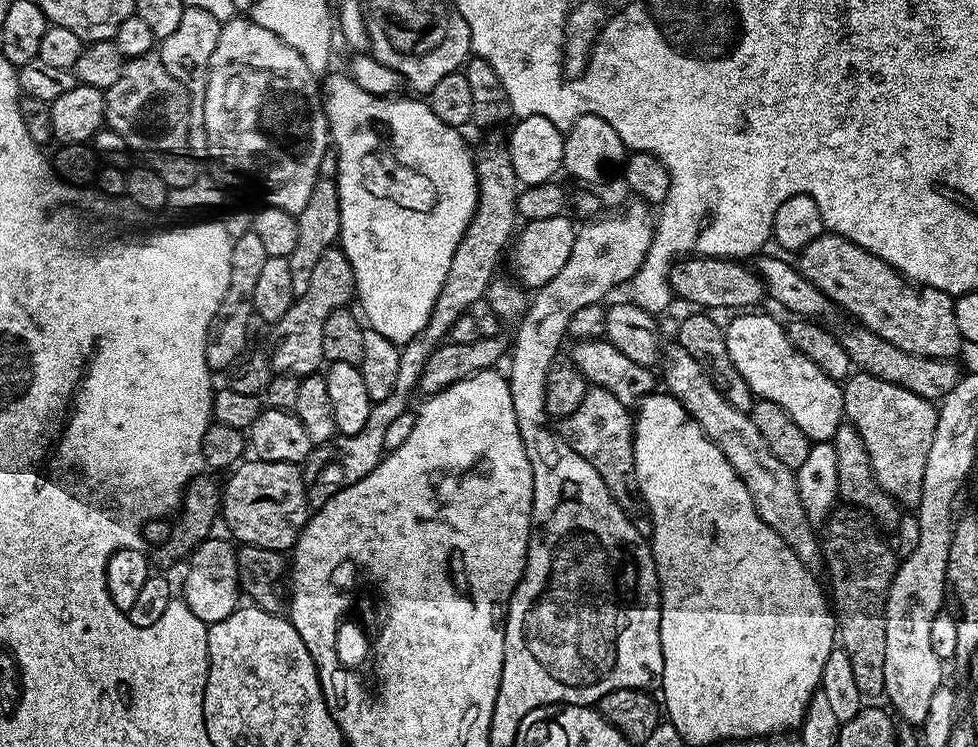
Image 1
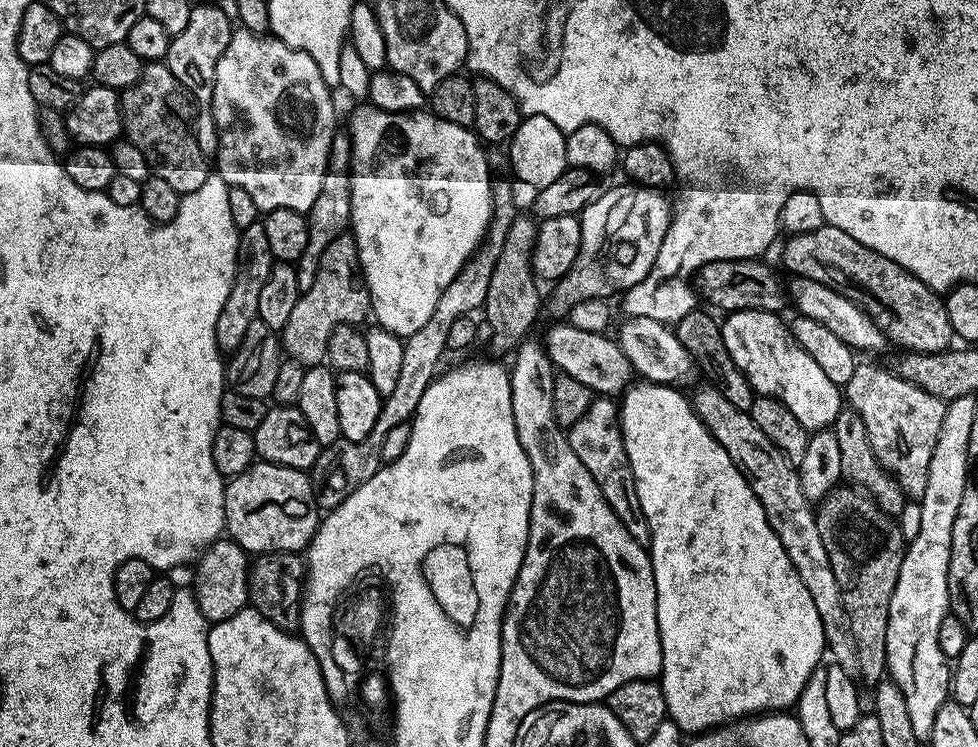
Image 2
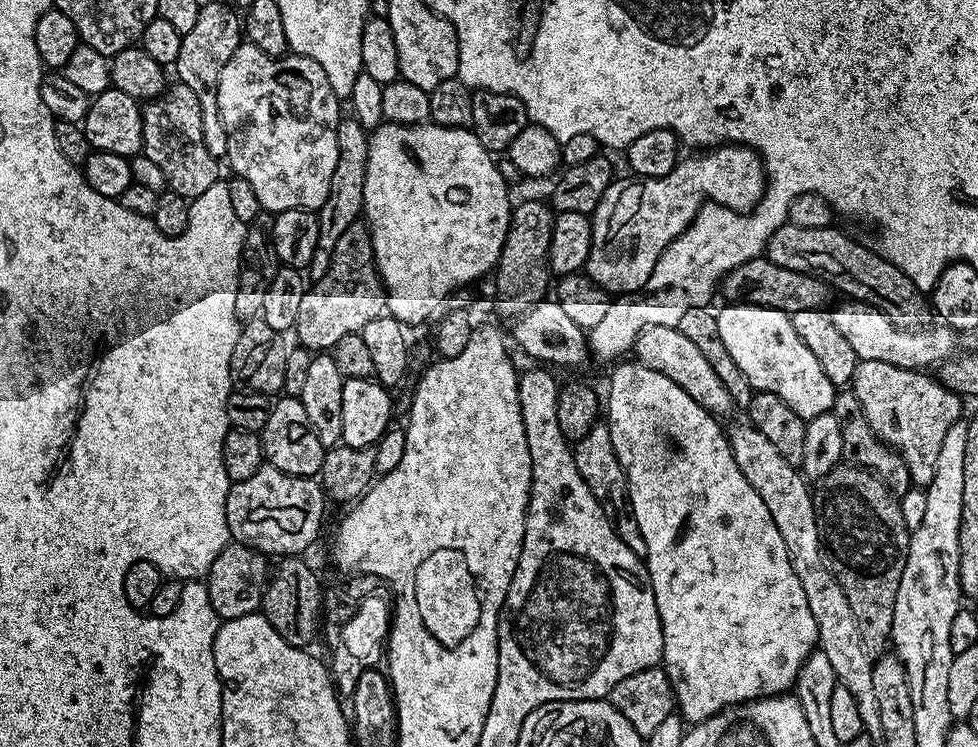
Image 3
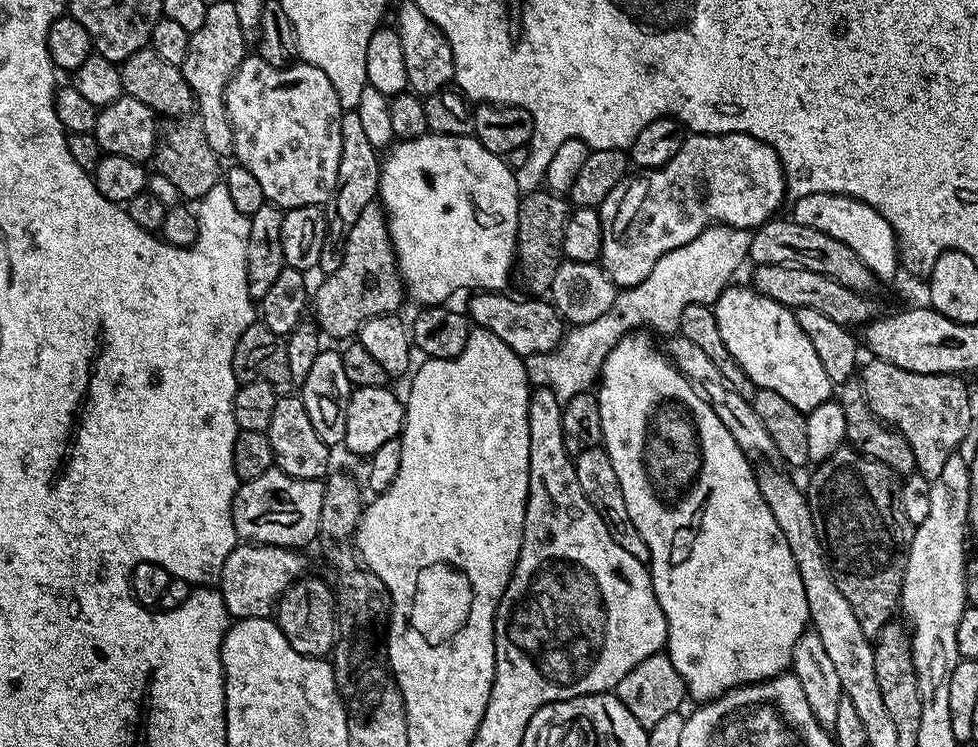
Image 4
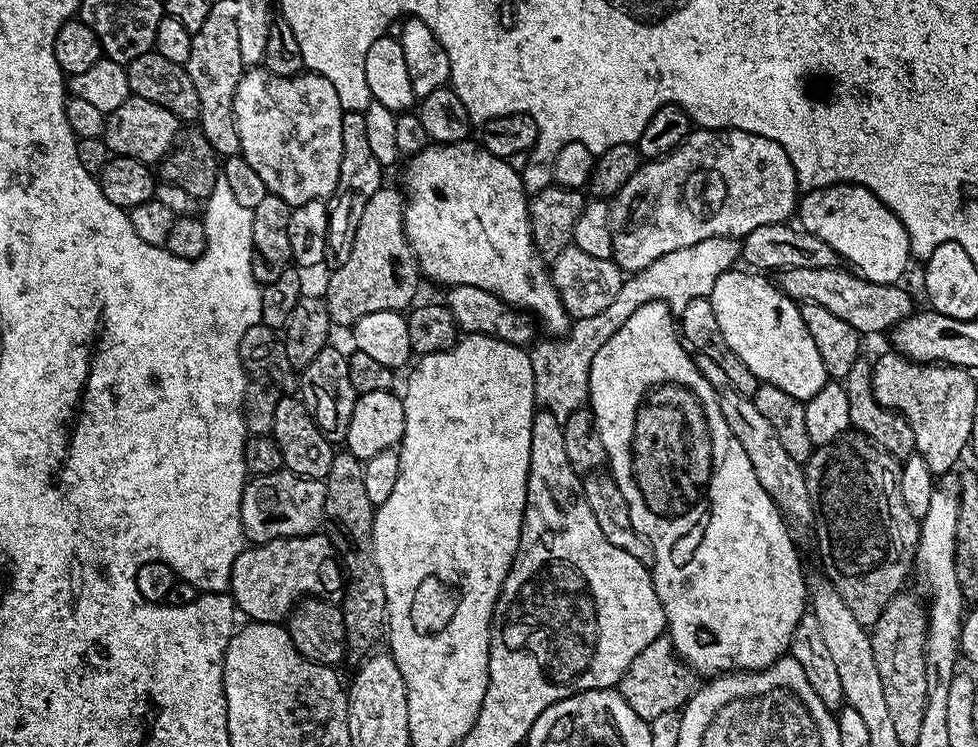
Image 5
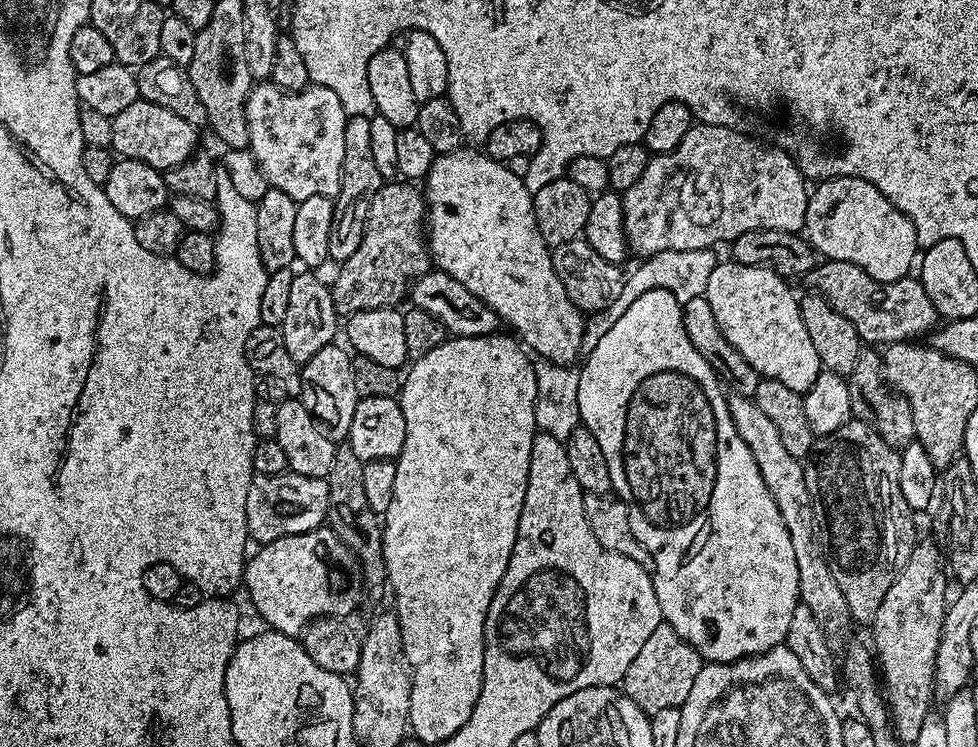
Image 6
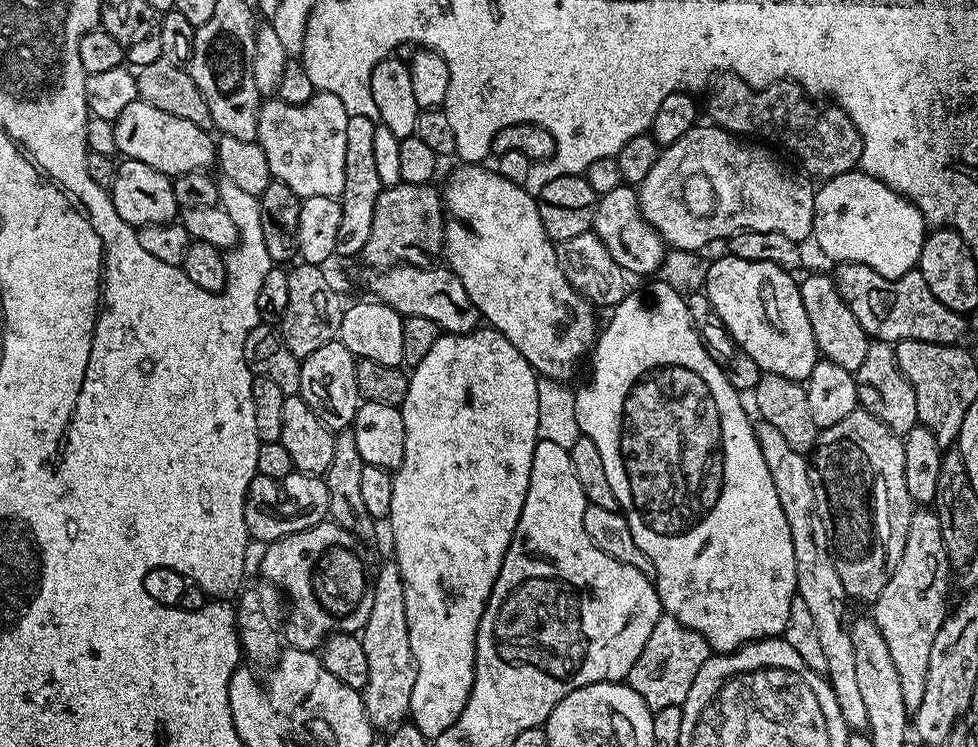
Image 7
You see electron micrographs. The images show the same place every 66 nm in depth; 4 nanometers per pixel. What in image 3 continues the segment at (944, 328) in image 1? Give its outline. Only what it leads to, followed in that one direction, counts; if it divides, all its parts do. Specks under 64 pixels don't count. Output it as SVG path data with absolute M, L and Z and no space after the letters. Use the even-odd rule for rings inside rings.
M789 222L770 234L766 255L770 262L786 266L786 270L798 270L802 274L825 280L837 293L845 292L849 301L882 310L890 322L899 324L902 328L919 325L923 321L920 319L930 312L925 293L919 292L907 274L898 270L898 266L891 264L875 247L872 248L839 232L836 226L815 228Z

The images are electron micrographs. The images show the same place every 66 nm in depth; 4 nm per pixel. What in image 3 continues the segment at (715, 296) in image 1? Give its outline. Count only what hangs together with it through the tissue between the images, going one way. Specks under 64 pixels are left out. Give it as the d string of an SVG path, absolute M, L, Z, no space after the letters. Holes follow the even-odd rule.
M767 255L756 256L750 262L742 262L742 266L727 272L722 281L722 296L723 292L725 301L766 306L789 314L798 310L827 309L828 299L834 296L833 289L825 280L802 274L798 270L786 270L786 266L778 266L778 262L770 262Z

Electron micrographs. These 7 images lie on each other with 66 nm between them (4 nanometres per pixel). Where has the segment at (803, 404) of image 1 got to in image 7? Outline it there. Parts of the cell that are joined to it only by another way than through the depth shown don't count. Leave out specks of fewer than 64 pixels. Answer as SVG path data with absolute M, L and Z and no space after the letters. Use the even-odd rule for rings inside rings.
M721 254L712 265L707 265L702 291L710 298L714 310L718 310L718 318L722 318L734 342L738 342L738 346L758 362L761 373L782 374L782 378L804 382L814 370L818 353L814 330L810 330L810 318L806 318L806 310L802 307L797 277L792 276L795 275L789 269L774 266L774 262L746 262L742 258Z

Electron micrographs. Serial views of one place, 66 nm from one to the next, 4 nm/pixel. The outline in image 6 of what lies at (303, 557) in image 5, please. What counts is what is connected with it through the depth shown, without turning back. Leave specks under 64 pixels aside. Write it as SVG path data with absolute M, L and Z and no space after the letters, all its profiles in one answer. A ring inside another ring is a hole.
M321 526L302 534L283 536L257 549L253 556L251 553L247 557L242 588L248 591L257 614L268 623L265 625L271 631L299 637L312 620L324 616L348 618L359 606L360 592L365 591L360 561L330 527Z

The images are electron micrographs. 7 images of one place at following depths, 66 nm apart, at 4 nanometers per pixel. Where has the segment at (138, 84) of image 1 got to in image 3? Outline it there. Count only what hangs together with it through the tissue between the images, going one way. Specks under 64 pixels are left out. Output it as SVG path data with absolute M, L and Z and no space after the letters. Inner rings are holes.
M173 83L161 96L143 105L144 146L142 155L150 158L166 174L166 182L171 191L191 202L196 196L206 194L210 186L221 179L217 157L206 150L202 142L202 106L190 86Z

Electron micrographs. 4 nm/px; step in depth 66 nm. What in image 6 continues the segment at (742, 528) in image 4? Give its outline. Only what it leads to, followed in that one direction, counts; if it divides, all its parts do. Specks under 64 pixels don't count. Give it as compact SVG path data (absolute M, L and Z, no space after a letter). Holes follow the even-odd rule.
M655 288L646 290L646 294L638 294L638 298L630 302L626 314L622 314L622 318L618 318L618 322L614 322L614 326L610 326L610 330L606 330L606 334L595 340L591 347L592 353L583 357L584 368L579 369L580 423L592 431L594 438L598 438L598 446L602 446L602 454L606 454L606 462L610 466L612 492L628 505L630 530L634 530L634 538L638 538L638 542L642 542L642 546L646 546L646 550L654 558L656 570L651 573L651 578L663 623L674 626L674 630L678 630L678 634L687 644L694 646L704 662L733 664L735 660L760 656L766 650L781 647L786 638L786 630L790 630L790 618L794 615L796 605L800 603L798 562L794 562L794 545L790 543L790 534L786 530L786 522L782 522L782 514L778 514L778 506L774 506L774 498L770 498L766 490L766 482L762 482L762 474L758 470L758 462L754 462L754 454L750 454L750 446L742 442L742 434L738 434L734 426L728 409L728 396L720 377L712 369L710 362L706 362L706 358L702 358L702 354L694 350L690 338L686 338L681 301L665 288Z

